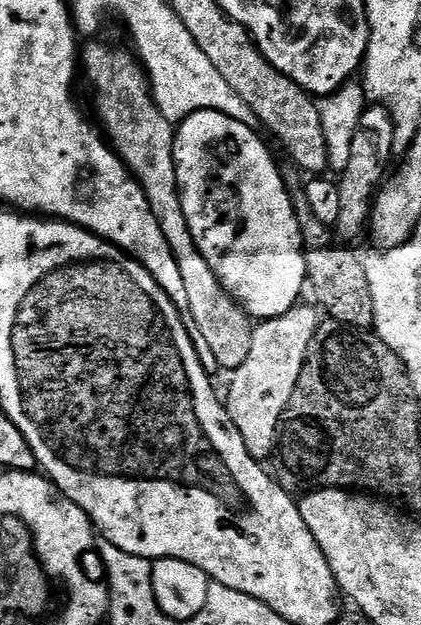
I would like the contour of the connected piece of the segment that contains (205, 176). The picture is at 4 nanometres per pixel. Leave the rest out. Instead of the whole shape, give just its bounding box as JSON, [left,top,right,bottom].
[173,109,308,321]

